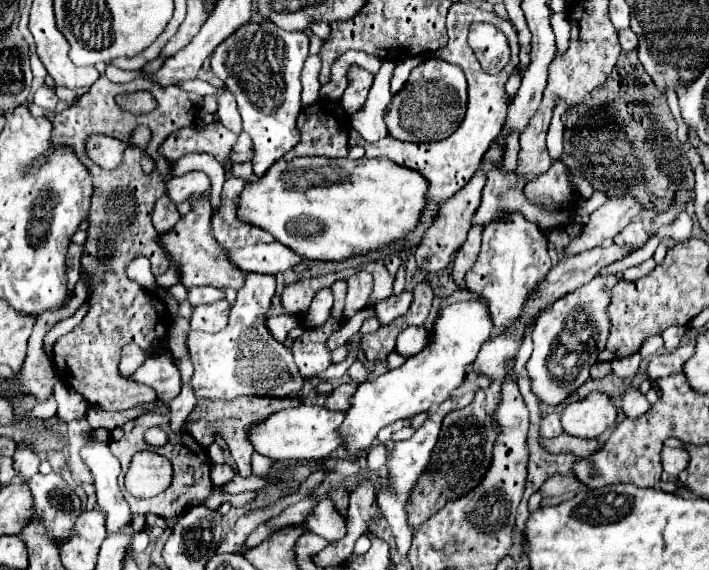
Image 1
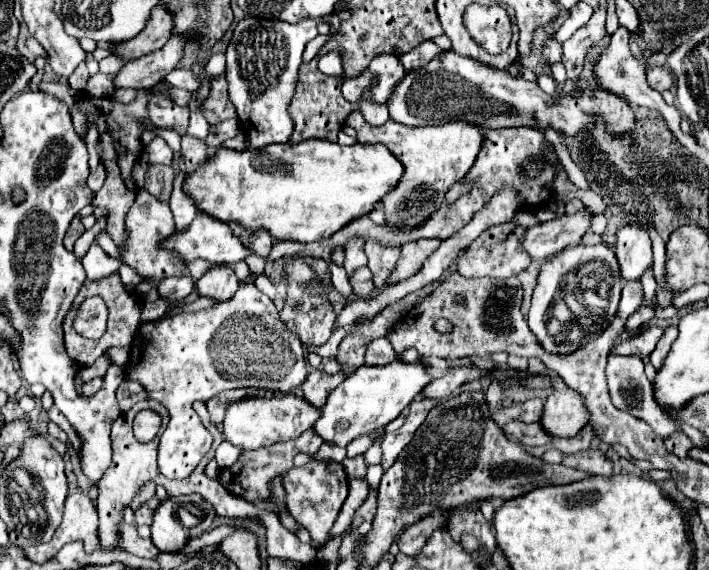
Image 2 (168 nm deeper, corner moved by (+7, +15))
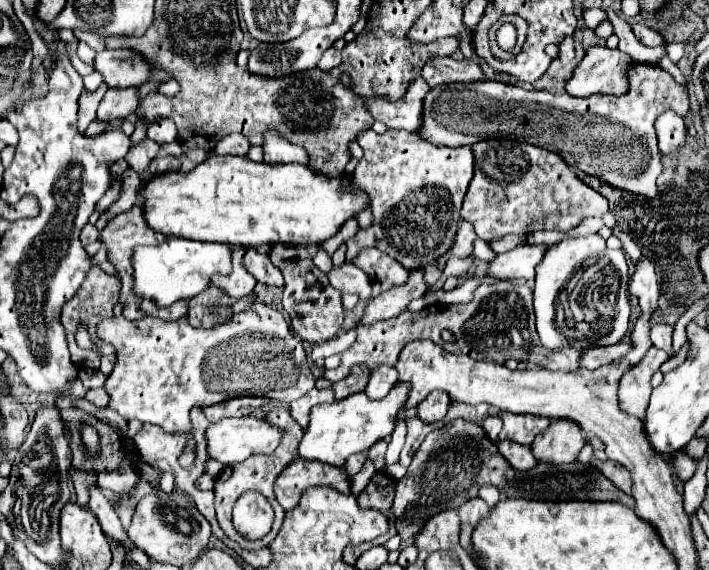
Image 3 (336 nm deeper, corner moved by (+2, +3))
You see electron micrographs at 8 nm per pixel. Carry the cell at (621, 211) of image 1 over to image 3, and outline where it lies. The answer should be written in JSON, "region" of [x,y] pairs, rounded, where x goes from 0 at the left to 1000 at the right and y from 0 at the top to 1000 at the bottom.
{"region":[[[732,428],[729,435],[698,449],[684,484],[701,488],[701,491],[726,491],[726,488],[752,491],[755,467],[763,460],[763,449],[769,446],[769,439],[772,439],[769,432]]]}

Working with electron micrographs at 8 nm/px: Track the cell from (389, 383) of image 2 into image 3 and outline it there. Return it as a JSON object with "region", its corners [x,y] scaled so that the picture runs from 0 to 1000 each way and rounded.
{"region":[[[560,674],[537,702],[523,702],[509,688],[489,695],[484,702],[472,702],[467,709],[450,709],[447,716],[439,716],[436,747],[419,786],[422,804],[450,807],[464,818],[484,818],[489,800],[501,793],[518,793],[529,775],[540,772],[554,758],[557,730],[563,726],[566,709],[571,709],[574,684],[577,674]]]}

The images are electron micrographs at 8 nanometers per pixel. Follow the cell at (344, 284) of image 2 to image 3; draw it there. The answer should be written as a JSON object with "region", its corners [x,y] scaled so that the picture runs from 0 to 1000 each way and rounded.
{"region":[[[453,428],[447,432],[447,446],[441,449],[441,460],[444,460],[444,467],[447,467],[447,470],[453,470],[456,477],[461,477],[464,470],[470,470],[470,463],[467,463],[467,449],[456,439],[456,432],[453,432]]]}

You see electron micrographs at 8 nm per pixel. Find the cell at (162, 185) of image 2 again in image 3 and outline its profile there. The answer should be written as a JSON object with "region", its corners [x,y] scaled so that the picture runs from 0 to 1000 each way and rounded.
{"region":[[[221,274],[213,288],[210,288],[210,305],[227,305],[236,298],[252,298],[255,295],[255,281],[247,274]]]}

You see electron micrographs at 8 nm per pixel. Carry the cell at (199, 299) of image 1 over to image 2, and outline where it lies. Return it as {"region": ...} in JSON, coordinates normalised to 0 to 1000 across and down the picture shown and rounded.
{"region":[[[251,484],[251,488],[231,488],[223,498],[226,523],[234,526],[257,526],[268,512],[274,512],[274,491],[271,484]]]}

